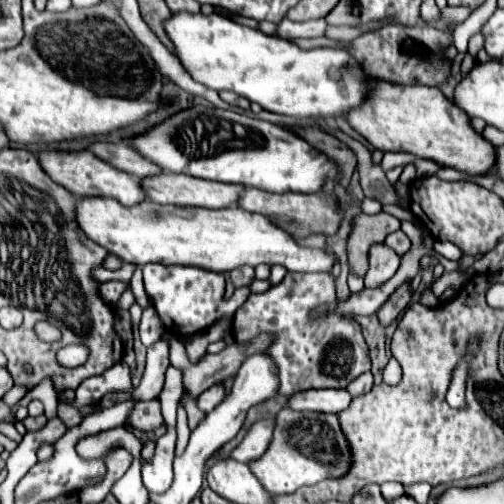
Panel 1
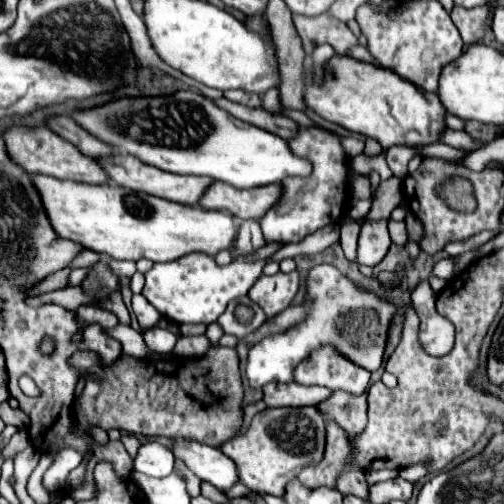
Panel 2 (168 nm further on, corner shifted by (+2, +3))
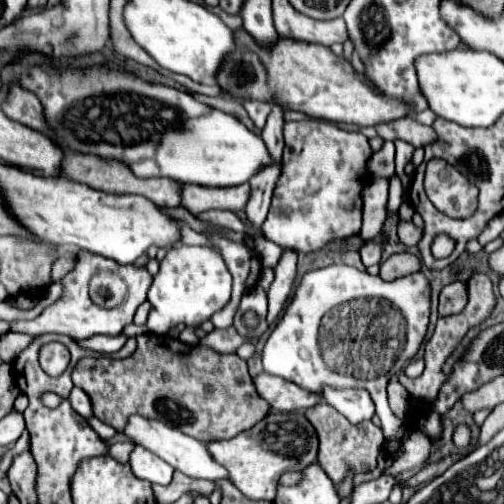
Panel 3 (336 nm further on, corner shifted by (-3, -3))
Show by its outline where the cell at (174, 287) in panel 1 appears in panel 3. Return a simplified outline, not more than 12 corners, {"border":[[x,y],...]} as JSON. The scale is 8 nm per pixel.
{"border":[[206,246],[170,250],[148,290],[156,334],[202,324],[232,294]]}

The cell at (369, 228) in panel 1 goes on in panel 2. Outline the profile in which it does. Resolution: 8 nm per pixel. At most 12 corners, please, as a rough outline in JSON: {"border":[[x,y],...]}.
{"border":[[401,180],[381,182],[367,218],[389,218],[403,200]]}

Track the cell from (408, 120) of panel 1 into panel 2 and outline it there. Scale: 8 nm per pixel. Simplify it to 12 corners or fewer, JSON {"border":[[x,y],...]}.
{"border":[[335,54],[303,102],[321,118],[395,144],[433,144],[437,94]]}

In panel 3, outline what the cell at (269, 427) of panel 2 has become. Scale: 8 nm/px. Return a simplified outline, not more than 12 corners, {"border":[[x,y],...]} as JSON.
{"border":[[270,412],[208,444],[250,500],[274,500],[284,472],[318,460],[302,412]]}

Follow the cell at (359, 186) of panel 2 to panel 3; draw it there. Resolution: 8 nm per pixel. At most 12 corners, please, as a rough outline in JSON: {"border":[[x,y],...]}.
{"border":[[374,178],[362,190],[362,240],[374,238],[386,218],[388,180]]}

